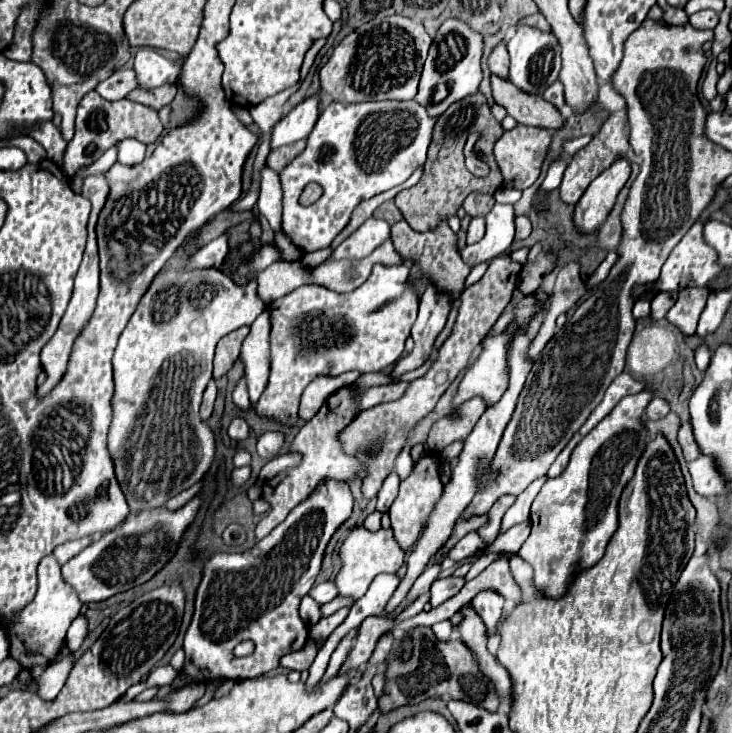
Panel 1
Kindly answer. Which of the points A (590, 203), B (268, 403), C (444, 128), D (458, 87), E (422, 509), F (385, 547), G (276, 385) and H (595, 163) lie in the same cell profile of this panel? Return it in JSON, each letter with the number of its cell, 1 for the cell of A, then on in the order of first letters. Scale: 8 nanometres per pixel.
{"A":1,"B":2,"C":3,"D":4,"E":5,"F":6,"G":2,"H":7}

